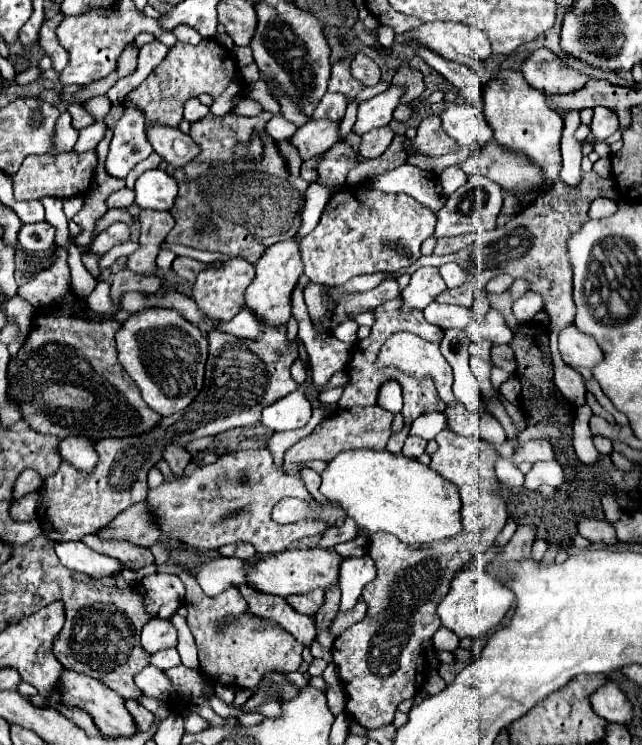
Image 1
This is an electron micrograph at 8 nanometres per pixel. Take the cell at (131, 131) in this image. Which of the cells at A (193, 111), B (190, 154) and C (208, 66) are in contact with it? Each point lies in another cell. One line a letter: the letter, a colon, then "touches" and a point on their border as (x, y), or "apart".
A: apart
B: touches (149, 140)
C: touches (138, 111)

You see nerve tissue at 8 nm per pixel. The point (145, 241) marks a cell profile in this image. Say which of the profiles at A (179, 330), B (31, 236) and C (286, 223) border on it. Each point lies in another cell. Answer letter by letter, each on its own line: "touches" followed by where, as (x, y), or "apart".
A: apart
B: apart
C: touches (173, 225)

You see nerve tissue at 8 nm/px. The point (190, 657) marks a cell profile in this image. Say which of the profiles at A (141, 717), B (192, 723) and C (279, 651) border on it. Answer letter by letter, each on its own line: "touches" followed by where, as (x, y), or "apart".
A: apart
B: apart
C: touches (194, 641)

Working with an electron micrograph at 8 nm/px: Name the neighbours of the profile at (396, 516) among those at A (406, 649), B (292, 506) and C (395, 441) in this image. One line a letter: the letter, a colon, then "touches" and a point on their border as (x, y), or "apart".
A: touches (435, 541)
B: touches (344, 510)
C: touches (392, 452)

